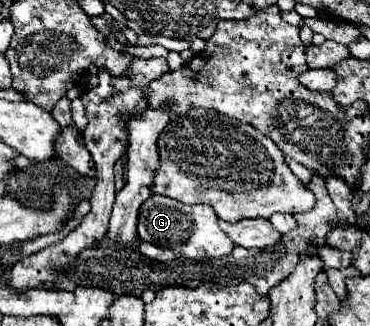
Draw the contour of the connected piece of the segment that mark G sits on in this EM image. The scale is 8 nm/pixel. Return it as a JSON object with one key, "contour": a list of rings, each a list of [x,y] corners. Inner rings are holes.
{"contour":[[[152,195],[142,205],[138,219],[138,235],[142,241],[150,241],[158,247],[172,249],[176,255],[192,261],[224,257],[230,255],[236,247],[232,239],[220,229],[218,217],[210,205],[184,205],[164,195]]]}

